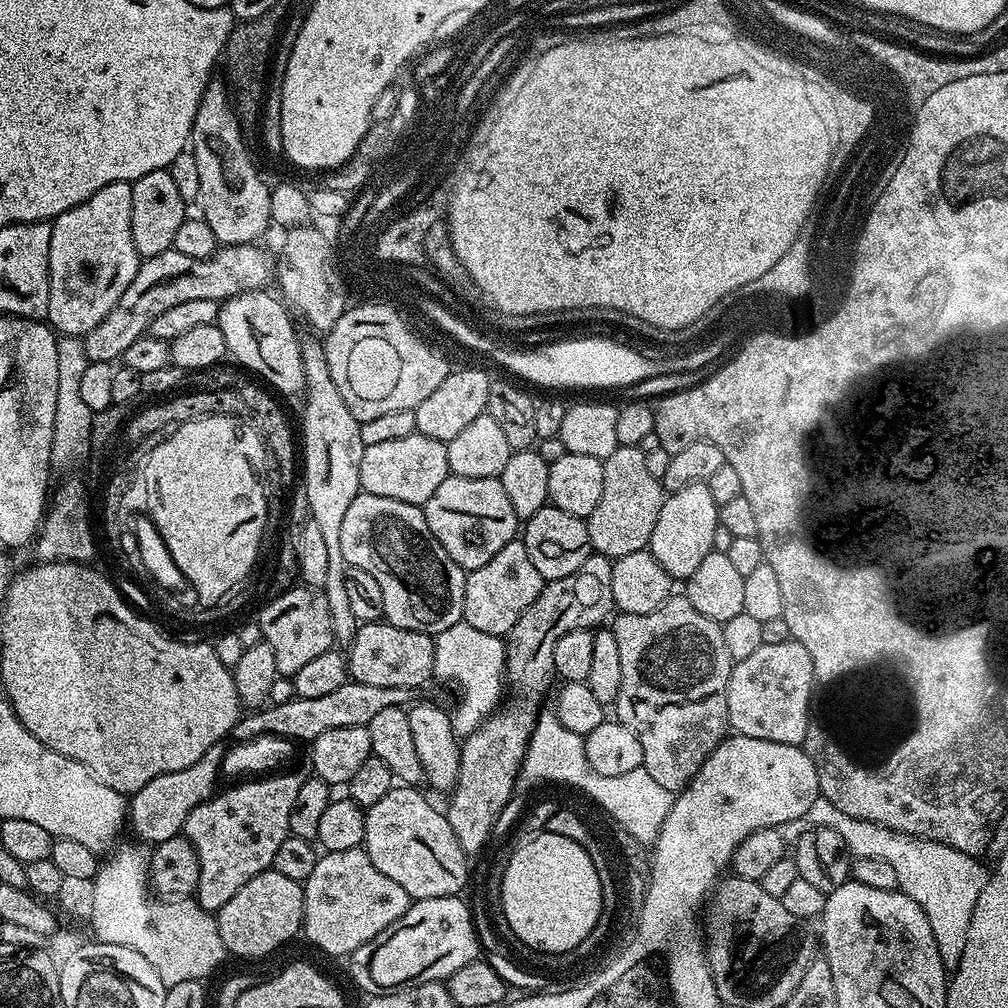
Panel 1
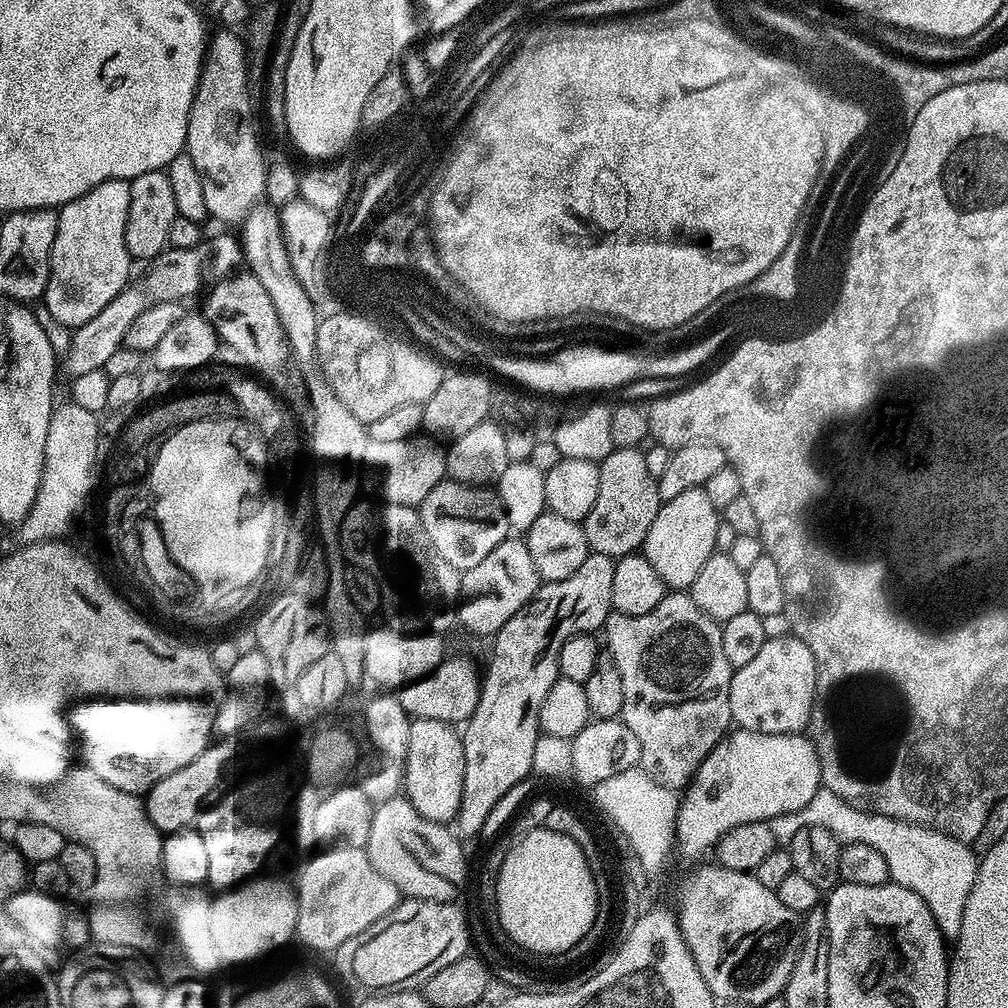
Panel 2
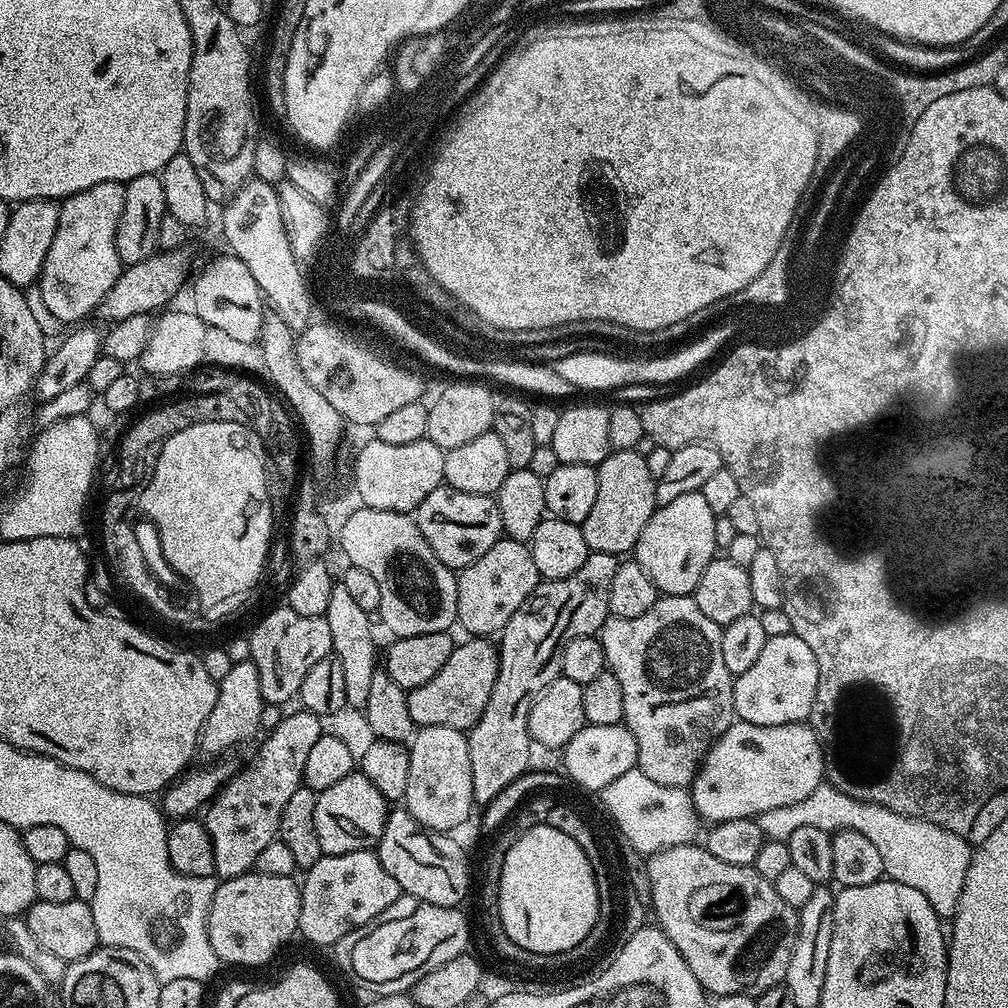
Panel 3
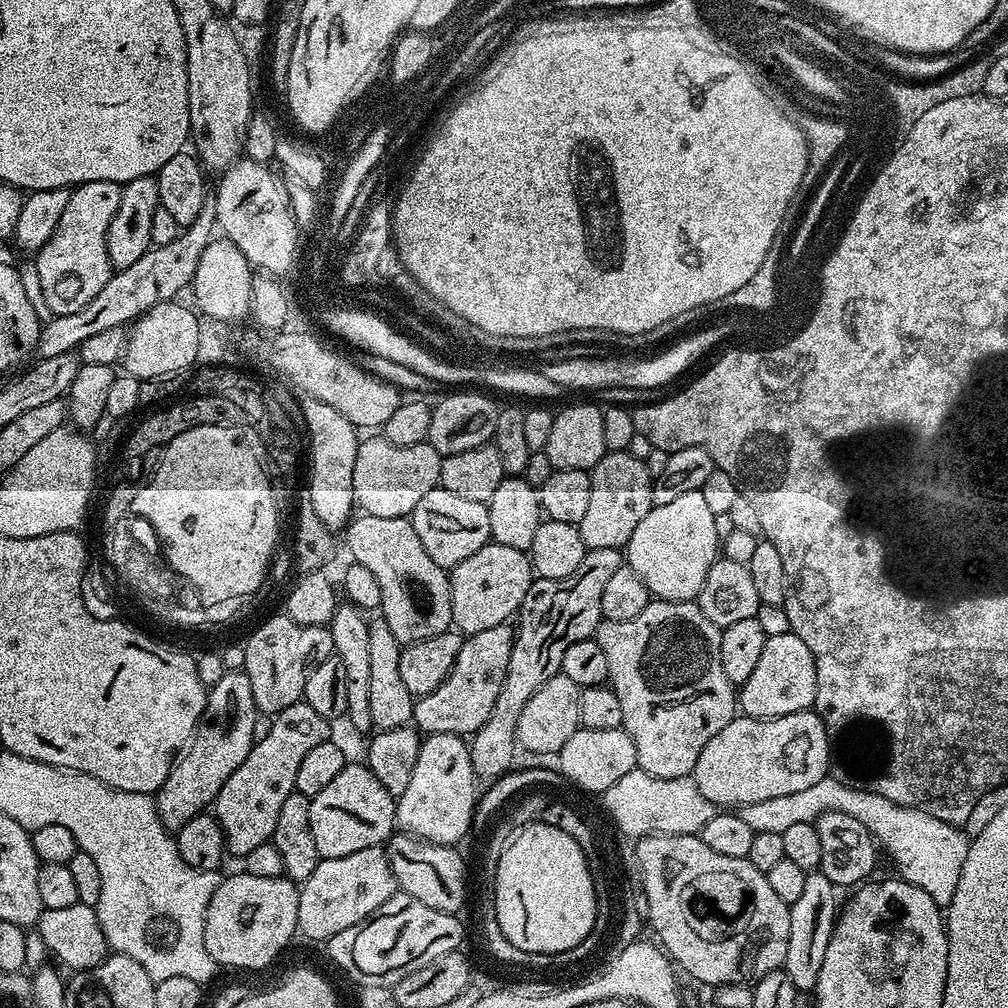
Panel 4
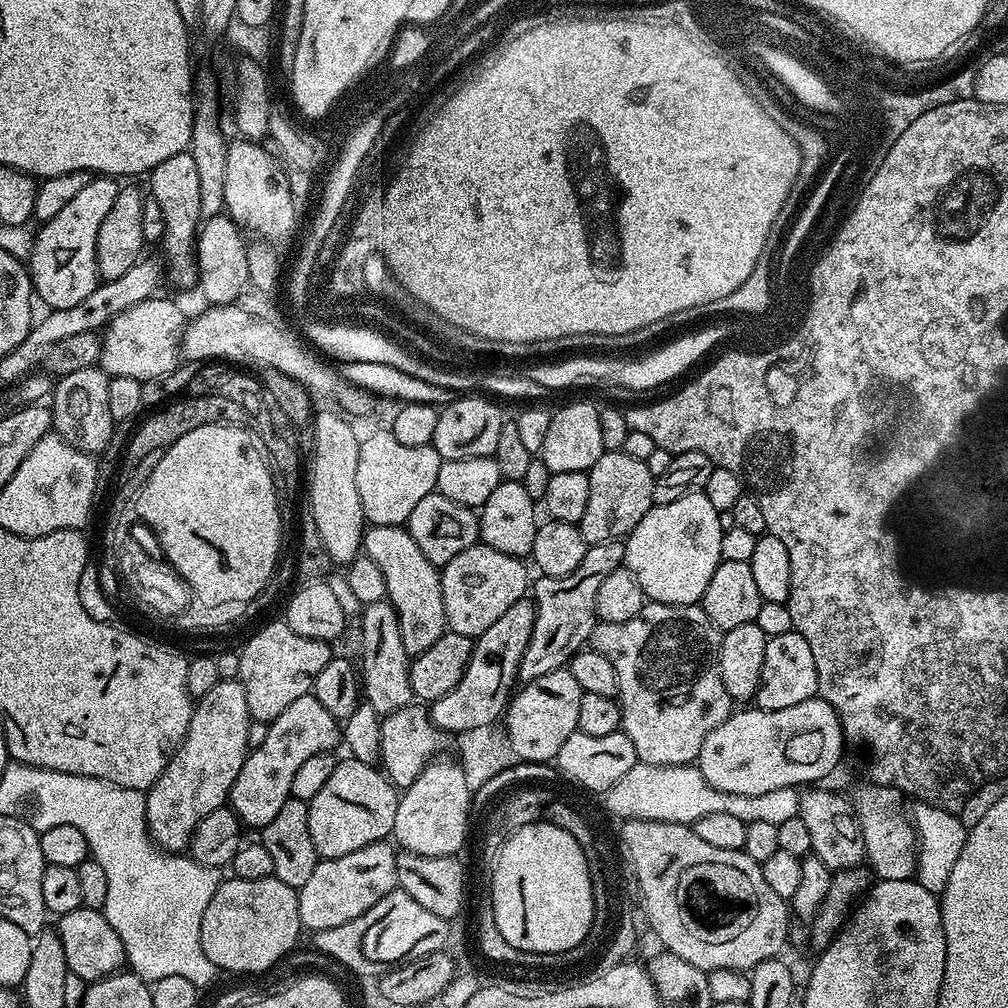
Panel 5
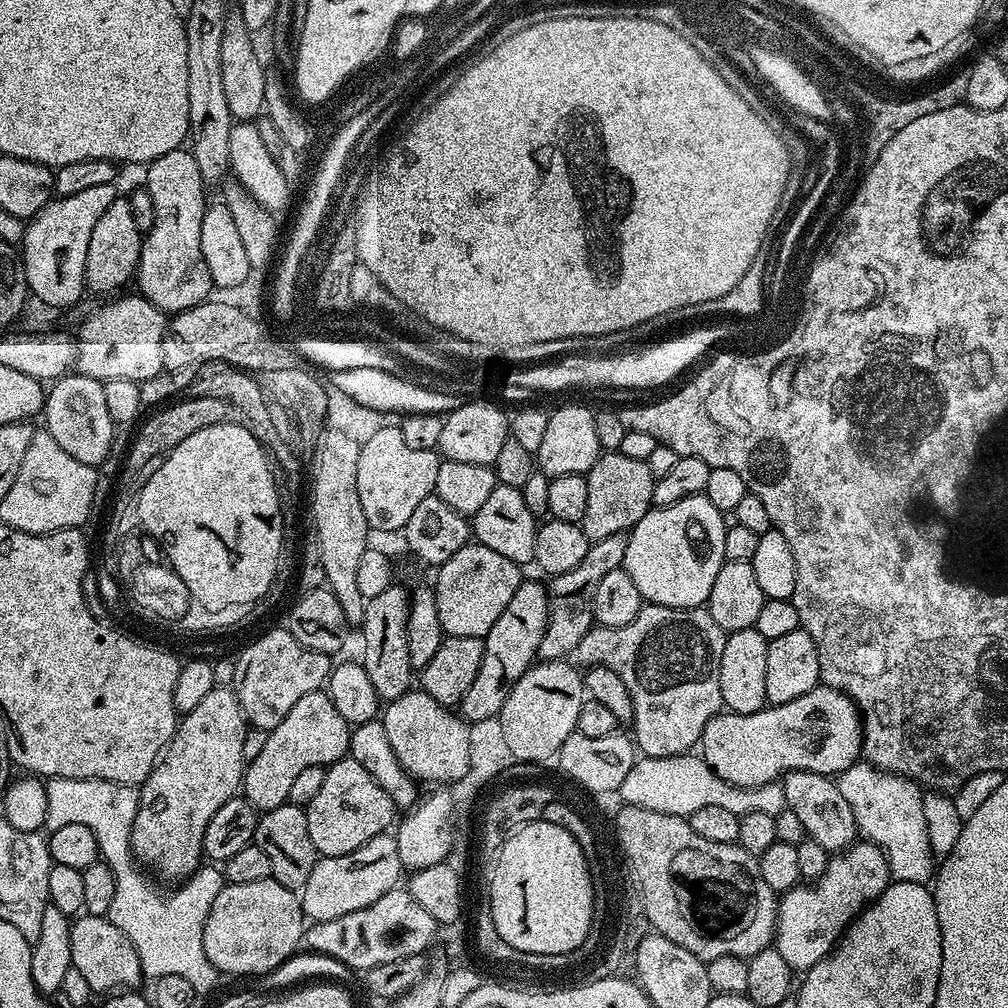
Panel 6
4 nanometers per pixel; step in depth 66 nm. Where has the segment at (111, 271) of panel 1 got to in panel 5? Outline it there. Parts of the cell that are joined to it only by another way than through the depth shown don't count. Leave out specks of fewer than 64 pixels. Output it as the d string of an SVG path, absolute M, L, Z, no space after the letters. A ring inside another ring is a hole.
M97 175L63 210L58 210L54 218L43 221L40 229L35 229L32 241L30 271L35 295L49 309L78 306L86 294L96 289L100 280L100 271L96 261L98 229L114 206L121 185L115 179Z

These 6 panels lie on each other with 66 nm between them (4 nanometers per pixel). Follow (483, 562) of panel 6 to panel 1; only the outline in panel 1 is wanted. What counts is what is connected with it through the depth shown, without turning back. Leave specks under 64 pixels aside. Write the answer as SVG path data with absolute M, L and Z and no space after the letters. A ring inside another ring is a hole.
M520 538L502 546L486 566L478 566L478 570L467 573L467 578L463 623L474 626L474 630L482 630L482 634L501 638L507 637L514 622L526 614L530 602L538 598L546 583L534 562L530 562L530 554L526 554L526 546Z

